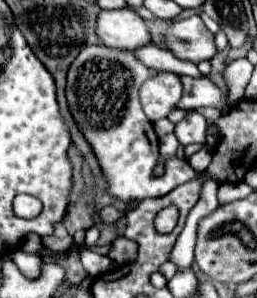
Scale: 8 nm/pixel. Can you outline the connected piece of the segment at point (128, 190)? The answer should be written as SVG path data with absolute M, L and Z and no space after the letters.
M106 45L84 47L68 71L66 97L70 111L90 141L102 171L110 181L110 195L122 201L162 197L174 187L200 175L188 165L188 161L178 159L176 155L166 161L160 177L152 175L160 159L160 145L158 137L152 135L152 121L142 111L138 91L142 83L156 73L156 69L138 61L132 51L110 49Z

